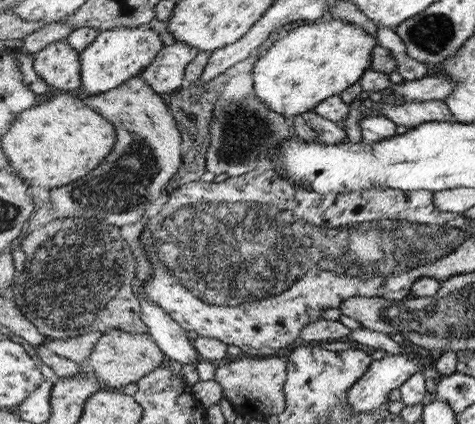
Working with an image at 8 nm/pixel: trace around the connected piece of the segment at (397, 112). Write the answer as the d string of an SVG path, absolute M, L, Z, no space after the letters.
M444 100L408 101L401 105L378 102L369 104L382 108L380 115L387 117L397 126L404 125L404 127L416 128L430 121L454 121Z

